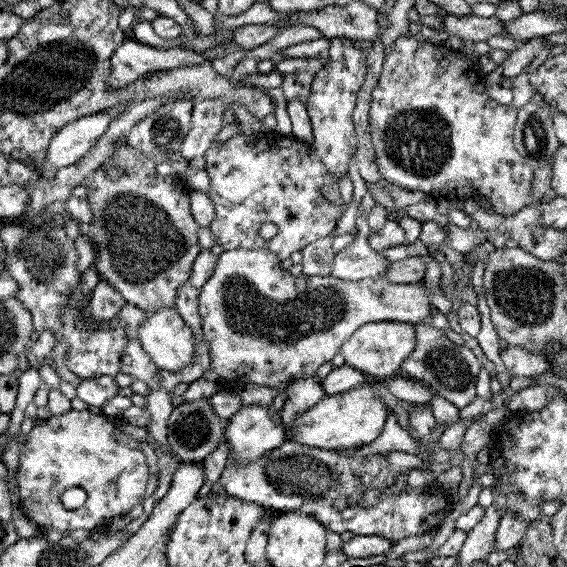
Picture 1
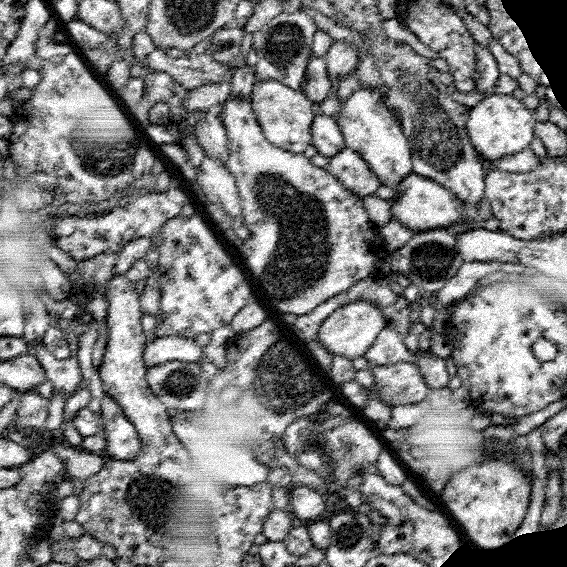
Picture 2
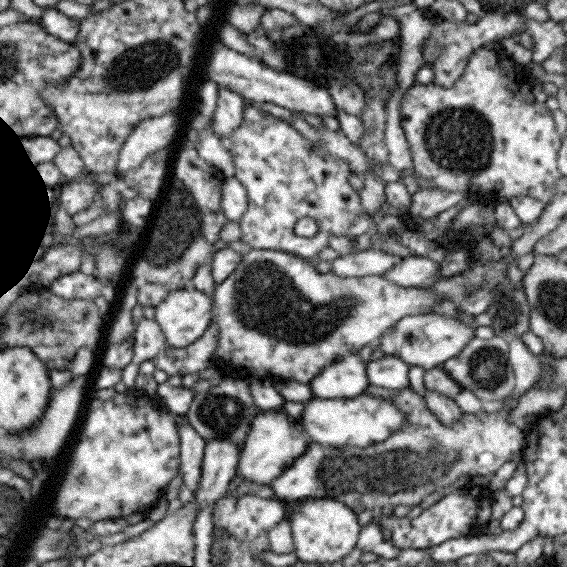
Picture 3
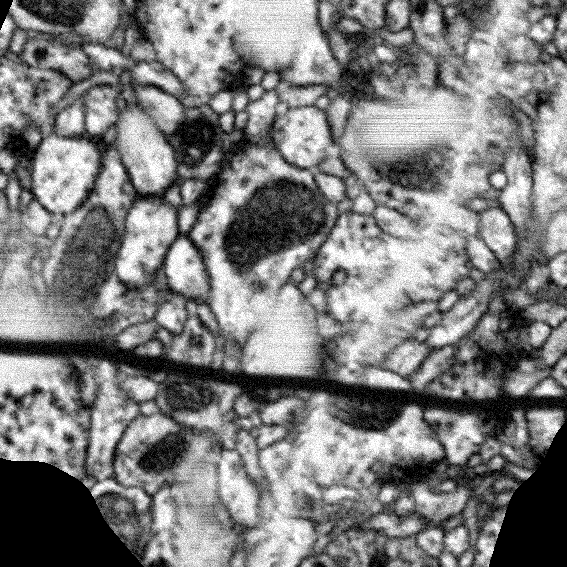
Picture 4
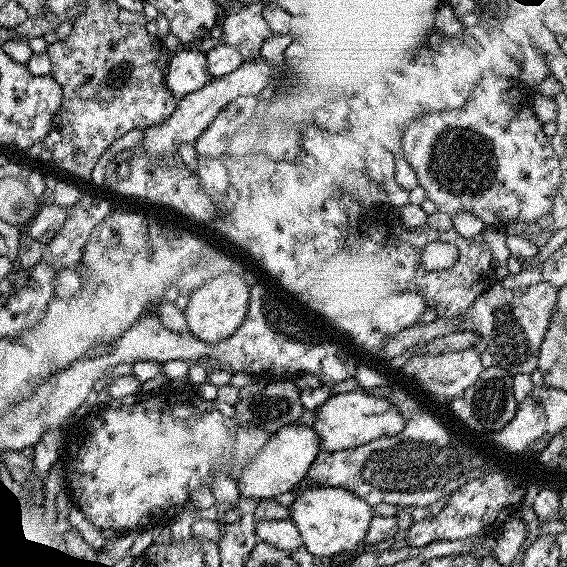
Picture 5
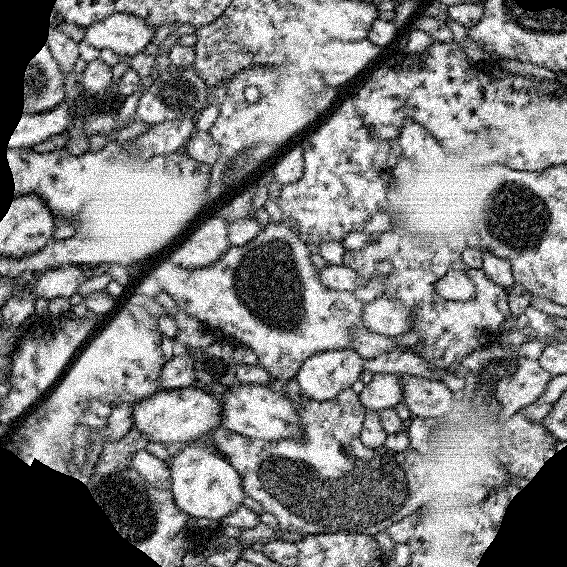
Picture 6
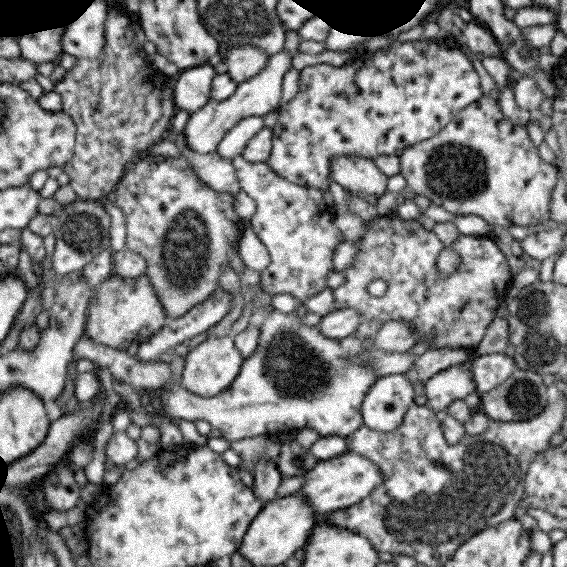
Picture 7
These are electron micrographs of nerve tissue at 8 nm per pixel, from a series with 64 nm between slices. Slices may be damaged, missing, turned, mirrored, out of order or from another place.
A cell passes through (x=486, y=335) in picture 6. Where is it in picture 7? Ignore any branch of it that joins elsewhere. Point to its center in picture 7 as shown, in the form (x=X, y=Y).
(x=451, y=312)

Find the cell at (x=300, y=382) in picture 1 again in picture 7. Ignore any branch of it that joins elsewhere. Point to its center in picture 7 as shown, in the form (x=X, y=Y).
(x=384, y=407)

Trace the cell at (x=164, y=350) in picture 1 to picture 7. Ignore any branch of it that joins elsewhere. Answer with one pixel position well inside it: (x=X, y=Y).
(x=209, y=369)

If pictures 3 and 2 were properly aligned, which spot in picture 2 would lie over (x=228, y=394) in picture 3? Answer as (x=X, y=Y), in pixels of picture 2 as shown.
(x=405, y=257)

